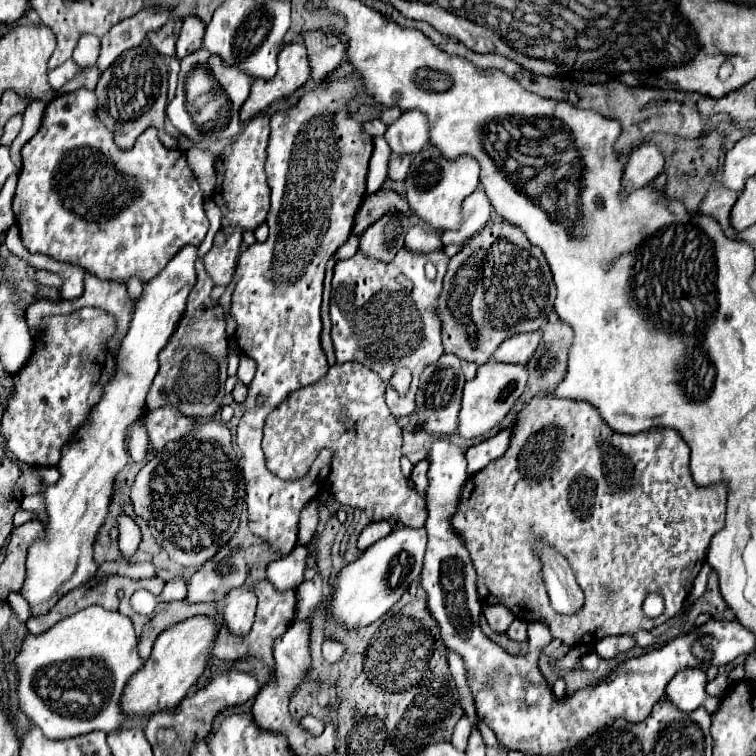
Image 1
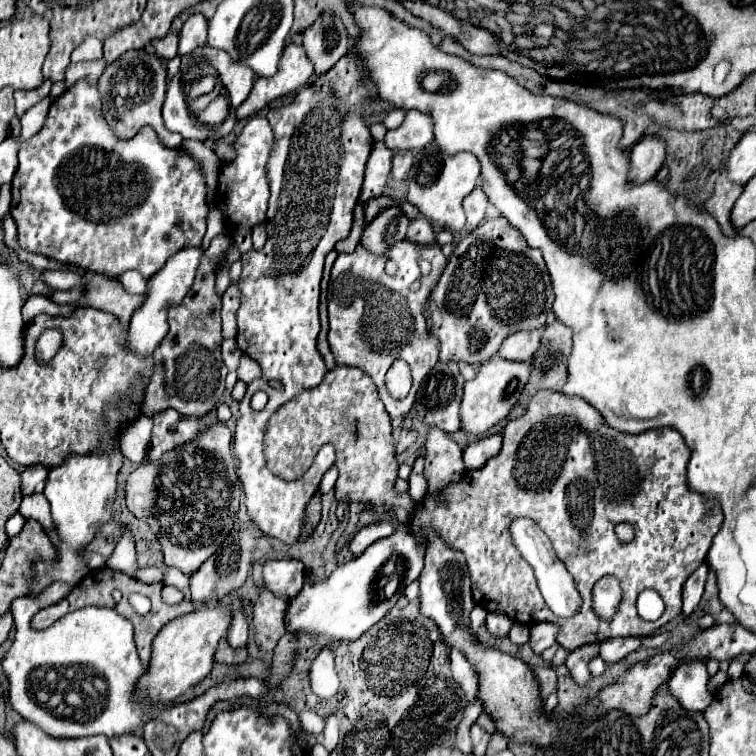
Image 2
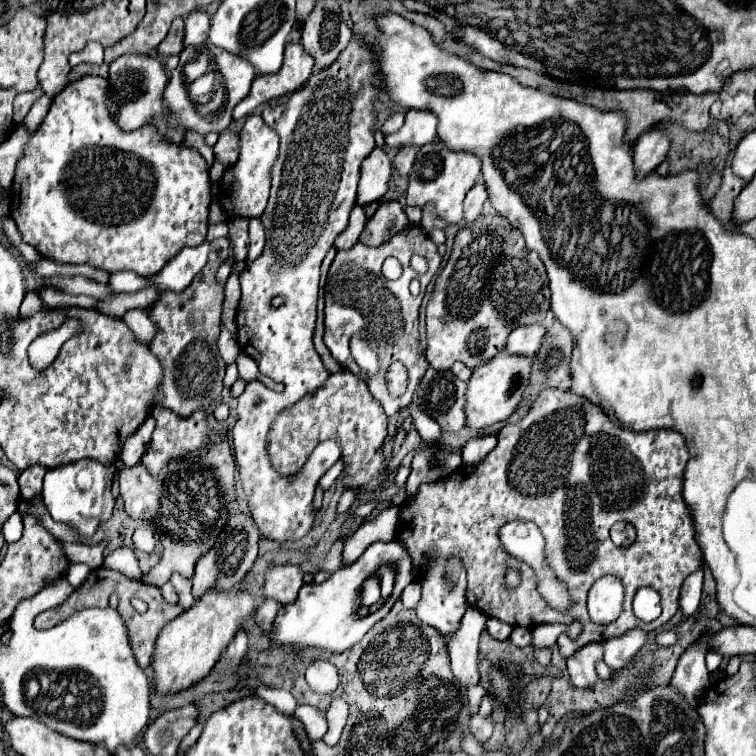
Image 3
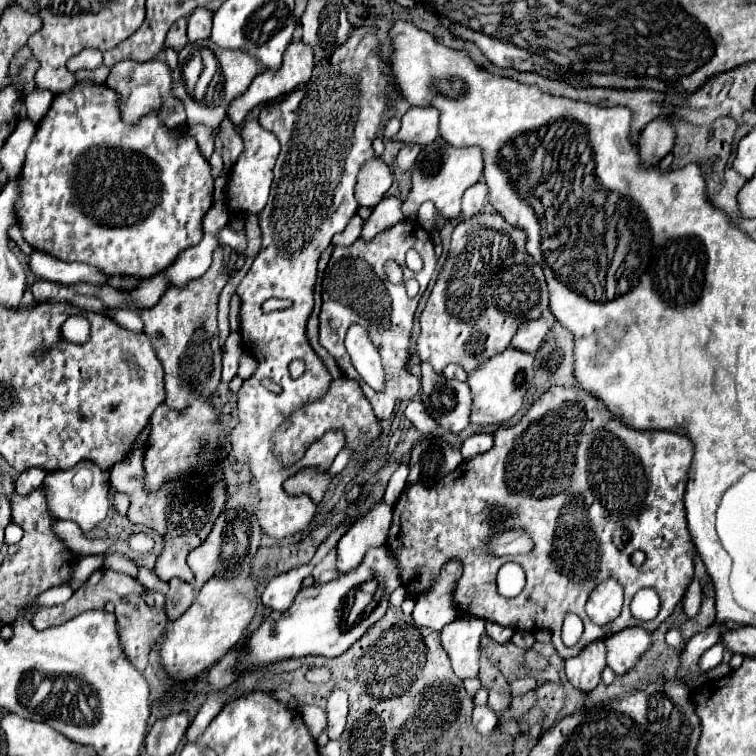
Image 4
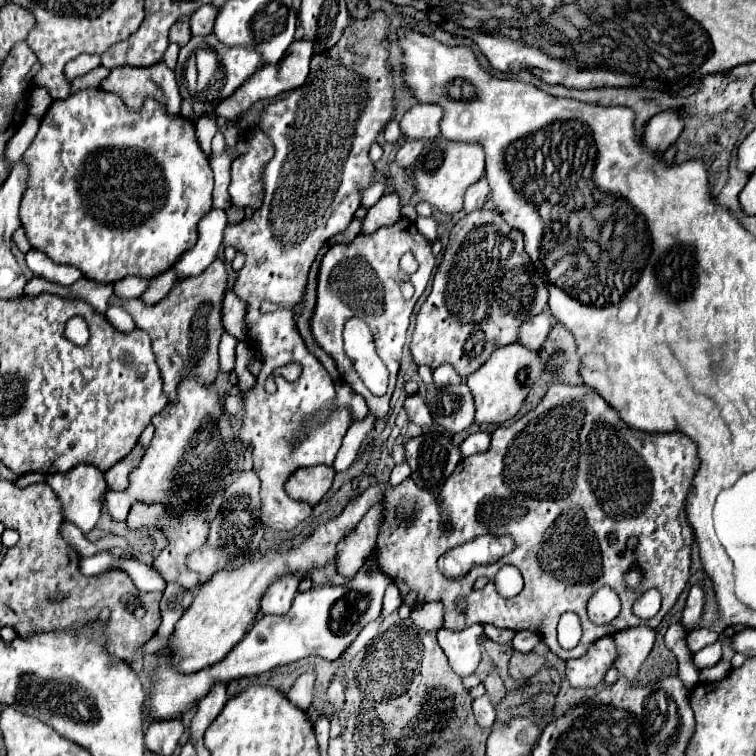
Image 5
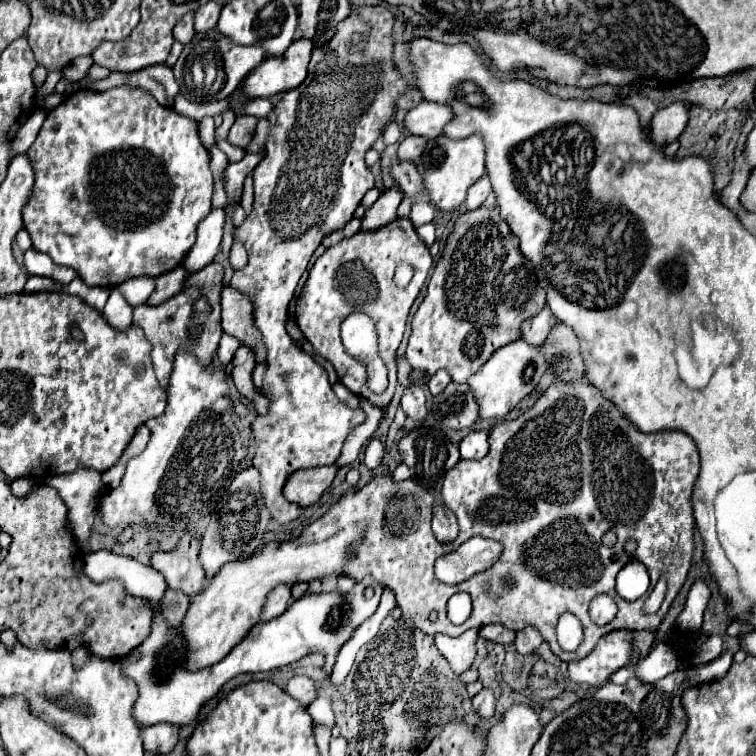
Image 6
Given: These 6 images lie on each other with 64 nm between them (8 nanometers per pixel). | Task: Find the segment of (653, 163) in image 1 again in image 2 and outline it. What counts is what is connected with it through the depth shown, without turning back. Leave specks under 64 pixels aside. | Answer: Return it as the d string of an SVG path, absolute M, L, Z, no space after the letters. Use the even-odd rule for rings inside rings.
M644 136L640 142L630 150L630 174L628 180L634 184L652 180L656 172L662 168L666 156L666 144L658 136Z

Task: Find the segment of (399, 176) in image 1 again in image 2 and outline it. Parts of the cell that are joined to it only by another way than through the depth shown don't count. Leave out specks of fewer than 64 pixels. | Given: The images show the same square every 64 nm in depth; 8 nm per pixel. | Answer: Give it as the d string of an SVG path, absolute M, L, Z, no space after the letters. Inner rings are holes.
M402 150L402 152L396 152L394 160L392 160L392 176L396 180L402 180L406 178L406 174L410 172L412 168L412 162L414 162L414 154L410 150Z

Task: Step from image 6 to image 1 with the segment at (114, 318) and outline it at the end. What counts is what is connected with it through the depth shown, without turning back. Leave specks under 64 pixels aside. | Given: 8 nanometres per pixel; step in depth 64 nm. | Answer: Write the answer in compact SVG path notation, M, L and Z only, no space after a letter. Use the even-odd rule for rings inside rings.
M184 246L160 274L144 284L144 292L136 302L130 330L122 340L118 350L118 372L108 382L100 404L92 410L88 428L80 434L76 444L64 448L60 464L56 466L60 478L56 484L48 486L44 492L48 508L46 536L34 540L28 548L26 560L26 580L20 594L30 602L32 614L44 614L52 604L56 604L66 592L82 586L98 570L92 558L92 544L100 526L108 518L108 506L114 490L114 480L118 472L126 466L128 454L124 446L126 428L144 416L144 400L148 388L156 376L158 352L168 342L176 328L176 320L184 312L188 292L196 284L194 262L198 258L196 246Z

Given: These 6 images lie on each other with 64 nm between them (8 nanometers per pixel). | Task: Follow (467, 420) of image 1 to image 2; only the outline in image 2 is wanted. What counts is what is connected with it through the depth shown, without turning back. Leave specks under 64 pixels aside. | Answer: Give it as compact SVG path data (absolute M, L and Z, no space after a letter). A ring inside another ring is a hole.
M494 356L492 360L484 362L478 368L476 378L466 382L466 388L464 388L464 400L460 410L462 428L472 434L484 434L488 428L504 420L510 414L512 406L518 402L520 392L528 382L528 376L530 376L530 362L516 362L500 356Z

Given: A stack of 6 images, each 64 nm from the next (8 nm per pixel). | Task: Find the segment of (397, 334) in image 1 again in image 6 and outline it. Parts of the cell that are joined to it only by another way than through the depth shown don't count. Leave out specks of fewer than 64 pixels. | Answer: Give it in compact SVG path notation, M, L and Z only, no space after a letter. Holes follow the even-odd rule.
M398 218L394 220L392 224L388 226L382 226L374 232L370 230L360 230L356 232L352 238L346 238L334 246L330 246L312 266L310 274L308 274L308 280L304 284L304 290L298 298L298 304L296 304L296 324L298 328L304 332L306 340L312 344L314 352L322 358L326 358L336 374L338 374L338 380L350 390L354 392L356 396L364 396L368 398L372 404L384 408L390 400L392 400L392 394L394 394L394 386L396 386L396 348L400 346L400 340L402 340L402 334L404 334L404 328L406 328L406 318L408 318L408 312L410 312L410 306L414 302L414 298L418 296L426 276L428 276L428 270L432 266L432 256L428 252L428 248L424 246L424 242L418 238L418 234L414 232L414 226L408 218ZM400 262L408 262L412 268L414 268L414 278L410 282L410 286L406 290L396 290L396 284L394 284L394 272L398 268ZM352 312L366 312L372 320L374 320L374 326L378 330L378 338L382 342L382 360L386 362L388 366L388 388L382 392L382 394L374 394L366 380L368 380L368 374L366 374L366 364L352 358L344 348L342 348L342 342L340 342L340 324L342 320L352 314Z

